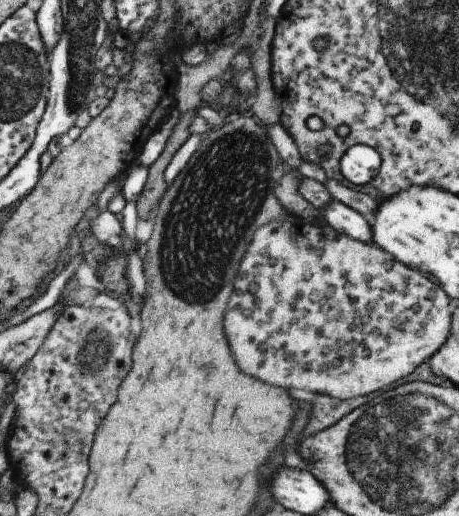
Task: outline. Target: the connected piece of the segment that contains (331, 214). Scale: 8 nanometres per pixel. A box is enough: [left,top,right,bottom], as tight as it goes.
[321,198,374,245]

